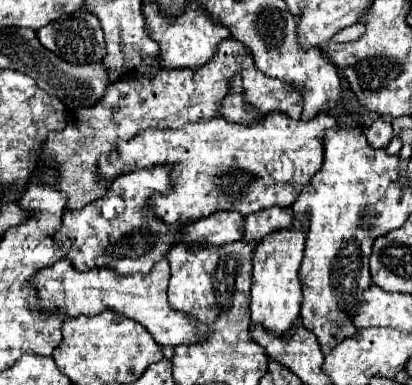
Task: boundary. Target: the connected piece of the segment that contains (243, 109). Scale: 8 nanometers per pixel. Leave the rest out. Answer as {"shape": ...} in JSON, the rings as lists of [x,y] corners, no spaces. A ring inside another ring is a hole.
{"shape":[[[233,77],[231,79],[231,93],[229,97],[223,101],[223,107],[221,107],[221,115],[231,121],[231,123],[255,123],[259,119],[263,119],[263,115],[251,111],[251,107],[247,103],[243,103],[243,89],[241,89],[241,81],[239,77]]]}

